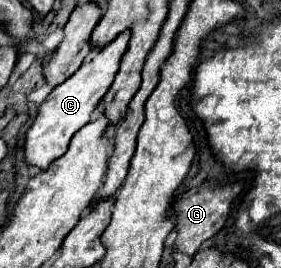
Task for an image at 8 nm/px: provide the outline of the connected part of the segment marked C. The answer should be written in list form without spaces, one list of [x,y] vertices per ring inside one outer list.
[[[128,31],[122,33],[120,37],[116,37],[110,45],[106,45],[106,49],[100,49],[92,57],[90,63],[82,65],[72,77],[68,77],[62,85],[58,85],[46,97],[46,101],[38,109],[38,117],[34,119],[32,127],[26,131],[26,139],[24,139],[24,159],[30,167],[48,169],[50,161],[54,161],[54,159],[62,157],[62,153],[66,153],[72,135],[90,121],[94,107],[110,89],[114,75],[118,71],[118,61],[124,55],[126,47],[128,47]]]

